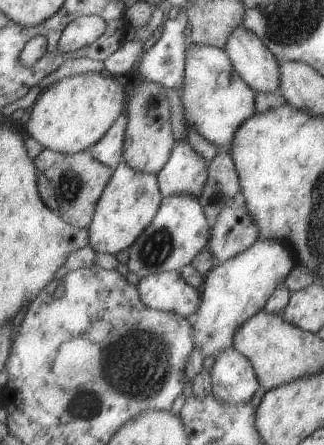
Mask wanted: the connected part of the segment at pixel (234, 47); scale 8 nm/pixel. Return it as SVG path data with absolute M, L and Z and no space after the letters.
M239 26L226 39L224 50L237 75L255 93L280 93L278 61L256 35Z

